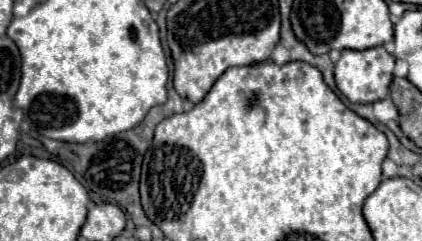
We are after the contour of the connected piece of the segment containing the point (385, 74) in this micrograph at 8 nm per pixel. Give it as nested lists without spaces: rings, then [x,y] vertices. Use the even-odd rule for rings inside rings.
[[[384,46],[366,48],[366,50],[344,50],[340,60],[336,62],[334,78],[336,78],[338,90],[350,102],[372,104],[372,102],[388,96],[388,88],[390,88],[390,80],[392,80],[392,68],[394,68],[394,56],[388,54]]]

